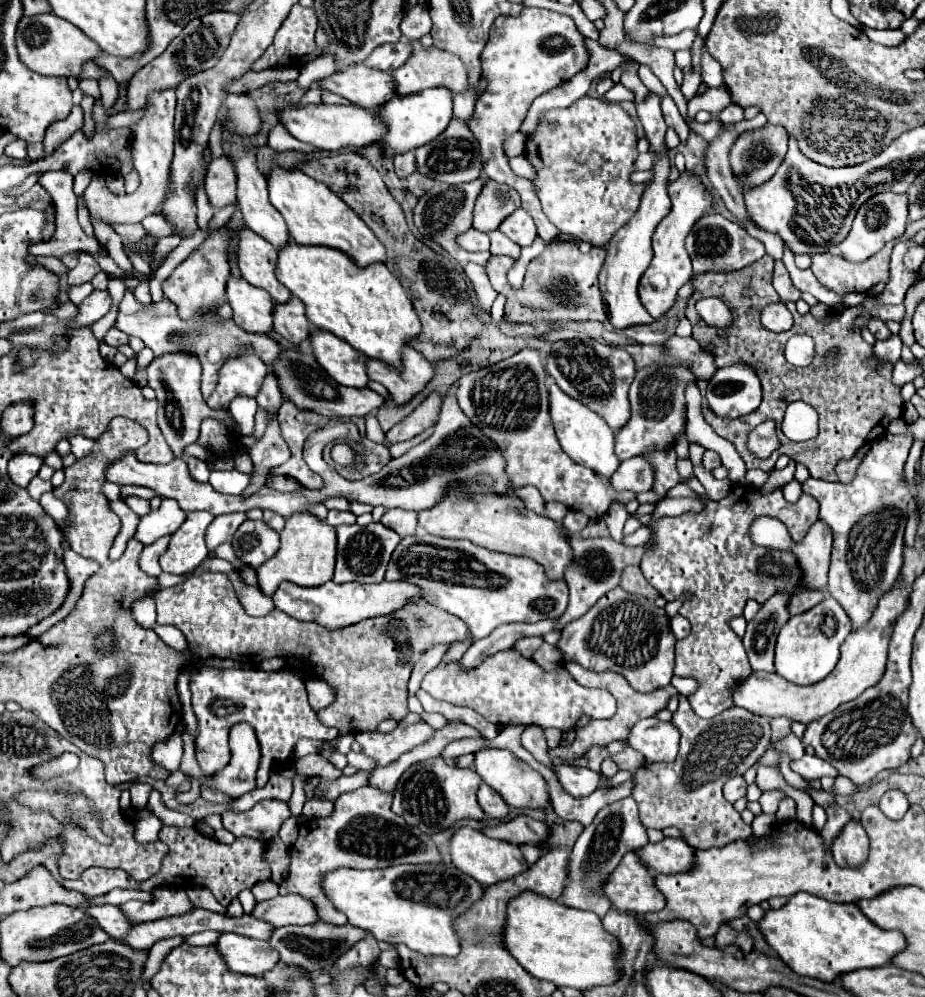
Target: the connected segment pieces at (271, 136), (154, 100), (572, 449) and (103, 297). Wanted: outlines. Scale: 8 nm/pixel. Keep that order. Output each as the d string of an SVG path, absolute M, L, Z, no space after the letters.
M276 125L270 133L268 133L268 145L274 149L274 151L292 151L292 149L298 149L298 151L316 151L312 145L306 145L306 143L300 143L298 139L294 139L288 131L284 131L282 125Z
M172 89L168 91L154 91L148 95L148 111L142 117L140 123L136 123L134 129L134 167L146 169L140 171L140 187L132 195L114 195L104 187L104 175L96 173L92 177L92 183L88 189L80 195L84 201L90 221L104 221L108 225L112 223L140 223L144 217L152 213L162 213L162 201L168 189L168 173L170 173L170 161L172 161L172 149L174 149L174 107L176 107L176 93Z
M556 383L550 385L550 417L552 417L554 429L556 429L556 437L562 445L562 449L570 455L570 459L574 459L576 463L580 463L588 469L594 469L596 473L600 473L604 477L610 477L612 471L616 471L620 461L614 455L612 429L590 407L584 407L584 403L580 403L578 399L564 395L564 391L560 391L560 387L556 387Z
M94 291L90 297L84 299L82 305L78 305L80 313L68 321L68 325L72 327L80 327L80 325L92 325L94 321L98 321L100 317L104 317L112 307L112 297L108 291Z

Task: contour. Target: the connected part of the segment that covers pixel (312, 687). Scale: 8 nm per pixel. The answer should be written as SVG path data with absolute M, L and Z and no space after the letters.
M310 679L306 683L306 691L308 691L308 703L314 711L320 711L324 705L330 705L334 699L334 691L320 679Z

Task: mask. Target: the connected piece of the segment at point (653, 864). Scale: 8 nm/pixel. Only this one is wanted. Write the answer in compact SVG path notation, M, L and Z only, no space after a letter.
M664 837L658 843L648 843L634 853L652 873L682 873L692 867L694 859L694 849L688 847L684 839L674 837Z

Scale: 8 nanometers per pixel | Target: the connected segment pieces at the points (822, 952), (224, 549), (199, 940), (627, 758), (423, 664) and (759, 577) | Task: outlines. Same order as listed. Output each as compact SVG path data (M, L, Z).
M796 893L784 907L768 909L758 929L788 967L820 981L834 981L844 971L882 967L906 947L902 933L876 927L854 903L832 903L808 893Z
M222 543L222 545L214 551L214 555L220 557L220 559L226 559L228 563L232 563L232 565L238 567L238 569L244 569L244 563L240 563L240 559L236 559L236 551L232 551L232 545L230 545L230 543Z
M202 931L192 937L186 937L186 943L188 945L212 945L212 943L216 943L216 939L218 939L216 931Z
M626 747L622 753L614 755L614 761L618 763L618 767L620 767L620 769L636 771L636 769L644 763L644 757L642 757L638 751L634 751L632 747Z
M434 645L434 647L430 647L430 649L422 655L422 659L414 665L414 671L412 671L412 677L410 677L410 683L408 683L408 693L410 693L410 695L416 695L416 691L420 689L422 677L424 677L432 667L436 667L436 663L442 661L442 657L444 657L446 651L448 651L448 645Z
M732 485L730 493L720 499L704 499L706 507L700 513L688 513L680 517L662 517L652 523L656 533L654 553L646 553L642 559L642 575L660 591L668 601L682 595L690 595L684 601L680 615L692 623L692 633L676 643L676 669L680 677L692 677L698 689L688 695L688 701L696 715L712 719L724 709L732 707L730 687L752 673L742 639L730 629L730 619L740 615L748 599L764 603L776 591L792 591L798 585L800 569L792 553L764 551L754 547L748 539L748 525L758 515L778 517L790 531L794 541L802 541L808 527L819 518L819 503L810 495L802 494L794 505L782 495L782 489L770 493L748 491L744 485Z

